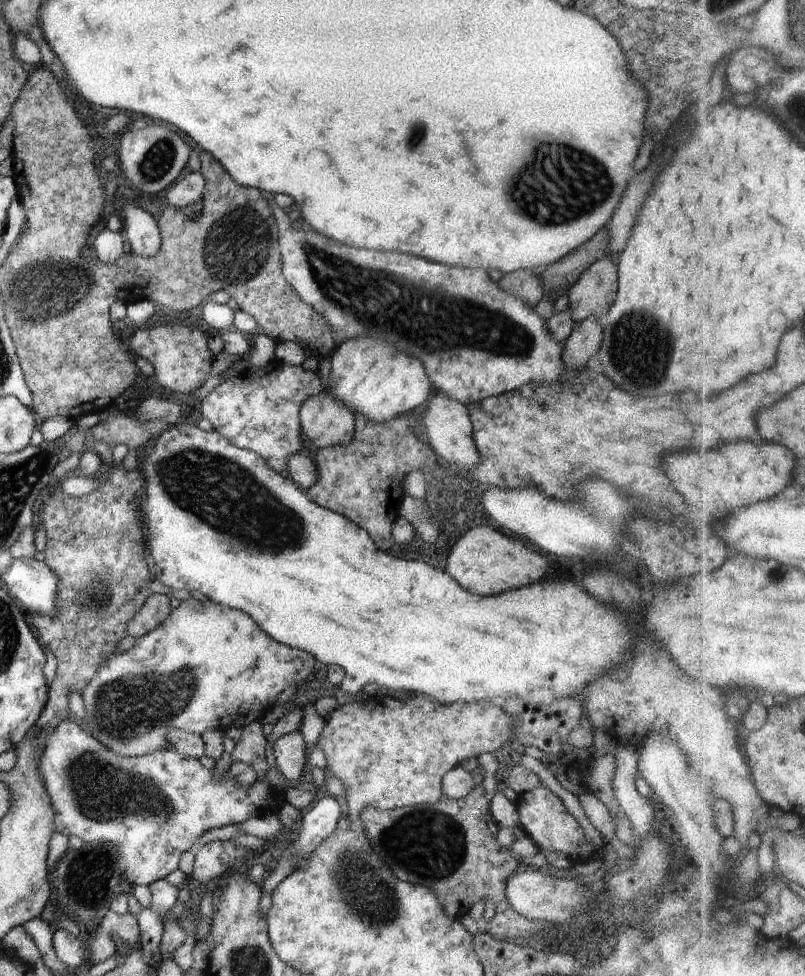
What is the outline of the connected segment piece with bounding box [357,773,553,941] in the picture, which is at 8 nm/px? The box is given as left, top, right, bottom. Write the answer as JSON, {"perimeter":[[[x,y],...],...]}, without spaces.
{"perimeter":[[[484,774],[483,781],[474,787],[474,790],[461,798],[454,800],[443,795],[435,803],[418,803],[411,807],[397,809],[379,809],[375,806],[365,806],[358,814],[357,819],[362,822],[367,838],[370,841],[374,852],[379,855],[391,869],[398,880],[406,881],[415,885],[429,888],[439,900],[444,914],[456,919],[468,913],[474,902],[484,899],[492,900],[496,906],[495,914],[500,918],[498,938],[528,938],[534,933],[550,935],[553,933],[553,926],[544,921],[533,921],[521,914],[503,912],[506,881],[522,868],[521,862],[512,854],[510,849],[504,848],[497,839],[500,827],[492,813],[490,803],[496,792],[496,781],[498,776]]]}

